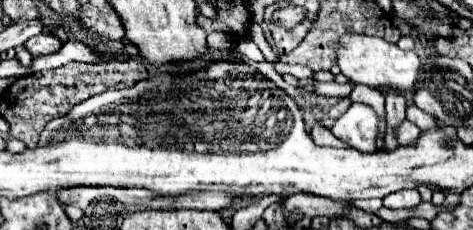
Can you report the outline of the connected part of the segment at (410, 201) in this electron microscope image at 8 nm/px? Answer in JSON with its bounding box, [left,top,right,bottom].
[383,188,421,210]

